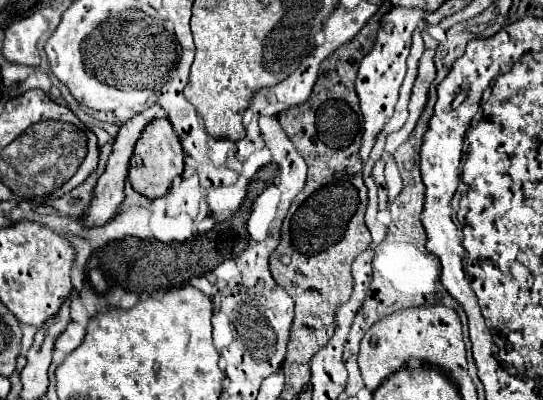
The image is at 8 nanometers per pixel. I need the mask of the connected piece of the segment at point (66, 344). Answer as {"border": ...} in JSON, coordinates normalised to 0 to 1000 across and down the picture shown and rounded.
{"border":[[[129,808],[118,823],[118,833],[103,848],[99,873],[114,878],[114,883],[133,883],[151,858],[151,848],[155,848],[155,818],[144,808]]]}

